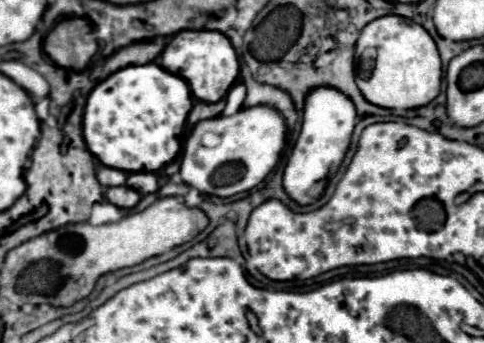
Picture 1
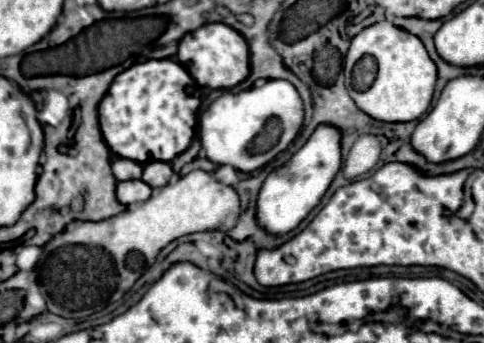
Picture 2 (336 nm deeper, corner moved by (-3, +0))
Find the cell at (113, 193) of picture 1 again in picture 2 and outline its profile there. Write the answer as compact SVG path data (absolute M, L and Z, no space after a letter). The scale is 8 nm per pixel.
M121 181L117 183L117 199L123 205L137 203L137 201L147 201L151 195L151 187L143 181Z

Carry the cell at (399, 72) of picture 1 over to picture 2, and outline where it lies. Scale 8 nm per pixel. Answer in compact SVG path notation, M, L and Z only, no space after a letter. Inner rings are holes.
M387 21L375 23L353 37L347 59L345 59L345 69L349 71L347 89L349 89L349 95L353 97L355 105L377 121L385 121L385 123L413 121L413 119L419 119L431 105L433 87L437 81L435 63L425 53L425 47L421 45L419 37L405 33L405 29L397 29L395 25L391 25ZM363 55L375 57L377 75L365 91L357 91L351 85L351 69Z

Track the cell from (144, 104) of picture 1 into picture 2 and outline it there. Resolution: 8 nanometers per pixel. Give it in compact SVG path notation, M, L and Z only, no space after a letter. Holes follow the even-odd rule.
M149 59L119 73L99 105L99 123L109 149L125 159L173 161L189 147L202 97L187 69L173 59ZM193 87L191 93L187 89Z

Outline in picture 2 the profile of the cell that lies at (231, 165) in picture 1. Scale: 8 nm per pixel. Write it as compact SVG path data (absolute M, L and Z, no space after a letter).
M269 79L261 87L223 93L201 113L203 155L217 165L255 171L275 159L297 137L303 125L303 103L297 89L285 79Z

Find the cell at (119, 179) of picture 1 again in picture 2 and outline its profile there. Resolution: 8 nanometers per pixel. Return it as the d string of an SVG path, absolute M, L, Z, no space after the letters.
M113 157L113 175L117 181L129 181L129 179L141 179L143 167L137 161L129 161L123 157Z

